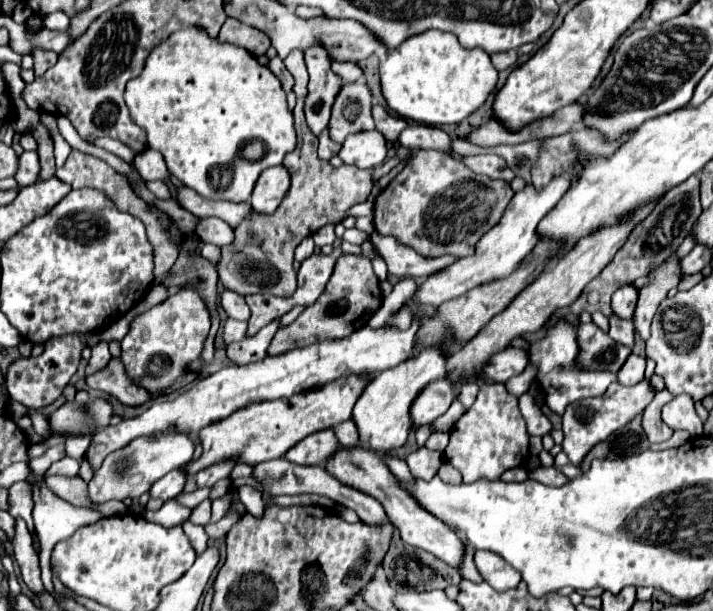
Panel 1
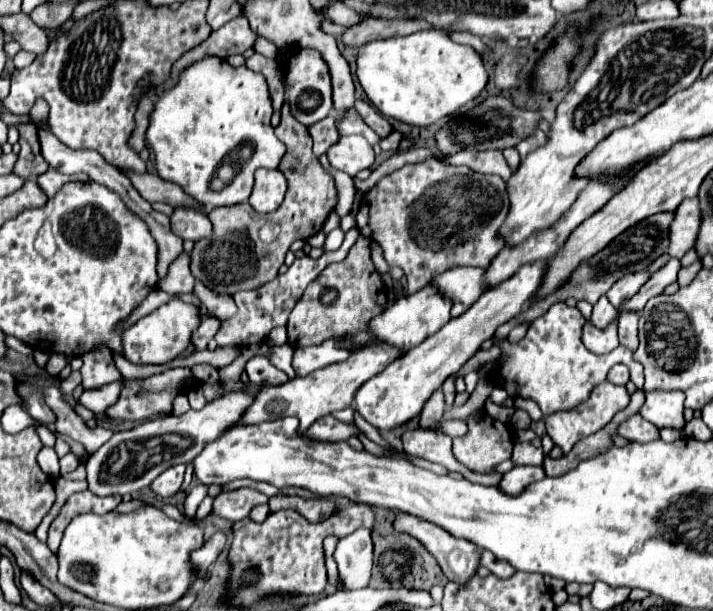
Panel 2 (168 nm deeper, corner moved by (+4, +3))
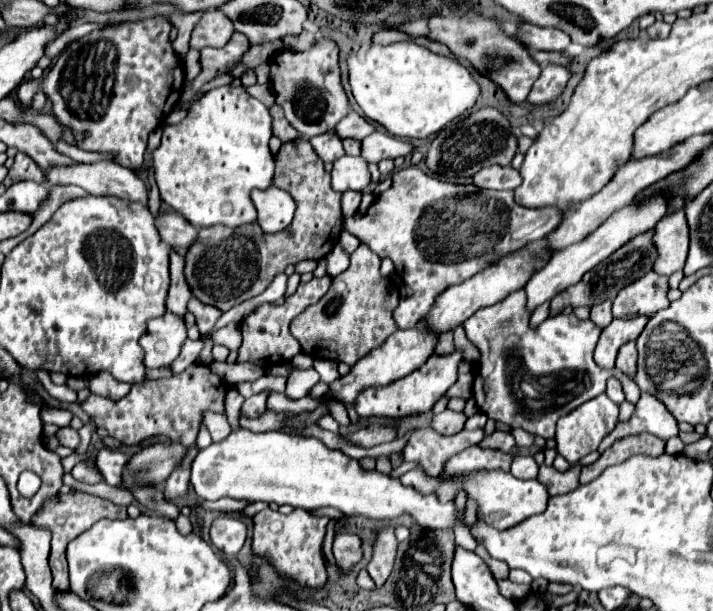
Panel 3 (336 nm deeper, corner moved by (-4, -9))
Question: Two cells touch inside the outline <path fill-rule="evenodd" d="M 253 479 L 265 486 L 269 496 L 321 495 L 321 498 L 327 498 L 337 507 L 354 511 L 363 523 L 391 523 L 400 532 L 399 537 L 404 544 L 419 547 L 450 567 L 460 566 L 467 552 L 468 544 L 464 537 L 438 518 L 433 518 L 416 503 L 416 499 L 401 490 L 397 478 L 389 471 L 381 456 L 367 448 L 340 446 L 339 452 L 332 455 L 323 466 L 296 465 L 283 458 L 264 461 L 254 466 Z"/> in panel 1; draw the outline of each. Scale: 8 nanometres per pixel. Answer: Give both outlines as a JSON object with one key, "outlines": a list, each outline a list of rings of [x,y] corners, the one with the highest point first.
{"outlines":[[[[340,446],[339,452],[332,455],[323,466],[330,475],[336,477],[344,485],[359,489],[366,495],[377,499],[383,507],[385,515],[388,516],[389,523],[400,532],[399,537],[404,544],[414,548],[419,547],[432,556],[438,557],[438,560],[444,561],[450,567],[457,568],[463,562],[468,548],[464,537],[445,526],[445,523],[441,523],[438,518],[433,518],[433,515],[428,514],[423,507],[420,507],[419,503],[416,503],[416,499],[401,490],[397,478],[389,471],[385,461],[377,452],[363,447]]],[[[278,458],[276,460],[264,461],[254,466],[253,479],[256,479],[265,490],[269,491],[269,496],[294,496],[300,494],[321,495],[321,498],[327,498],[337,507],[346,507],[358,515],[361,522],[366,524],[389,523],[388,516],[380,502],[371,495],[366,495],[359,489],[344,485],[336,477],[330,475],[324,466],[302,466],[296,465],[287,459]]]]}

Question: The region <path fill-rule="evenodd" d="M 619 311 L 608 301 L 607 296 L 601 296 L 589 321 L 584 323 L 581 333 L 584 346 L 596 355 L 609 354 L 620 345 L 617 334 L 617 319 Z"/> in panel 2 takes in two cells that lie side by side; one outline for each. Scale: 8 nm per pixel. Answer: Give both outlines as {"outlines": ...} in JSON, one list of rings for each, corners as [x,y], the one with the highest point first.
{"outlines":[[[[606,295],[601,296],[597,300],[596,305],[593,305],[593,312],[589,322],[596,328],[606,329],[609,324],[613,324],[613,321],[617,321],[619,313],[618,309],[608,301]]],[[[617,321],[609,324],[606,329],[596,328],[591,322],[584,323],[581,333],[584,346],[596,355],[609,354],[620,345],[617,334]]]]}

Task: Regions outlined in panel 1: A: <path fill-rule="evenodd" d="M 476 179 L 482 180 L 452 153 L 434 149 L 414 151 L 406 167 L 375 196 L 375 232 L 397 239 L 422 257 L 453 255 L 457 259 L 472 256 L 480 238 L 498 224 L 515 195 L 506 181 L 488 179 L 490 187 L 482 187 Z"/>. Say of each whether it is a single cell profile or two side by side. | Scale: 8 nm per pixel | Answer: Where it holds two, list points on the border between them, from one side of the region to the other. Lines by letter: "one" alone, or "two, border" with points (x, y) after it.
A: one

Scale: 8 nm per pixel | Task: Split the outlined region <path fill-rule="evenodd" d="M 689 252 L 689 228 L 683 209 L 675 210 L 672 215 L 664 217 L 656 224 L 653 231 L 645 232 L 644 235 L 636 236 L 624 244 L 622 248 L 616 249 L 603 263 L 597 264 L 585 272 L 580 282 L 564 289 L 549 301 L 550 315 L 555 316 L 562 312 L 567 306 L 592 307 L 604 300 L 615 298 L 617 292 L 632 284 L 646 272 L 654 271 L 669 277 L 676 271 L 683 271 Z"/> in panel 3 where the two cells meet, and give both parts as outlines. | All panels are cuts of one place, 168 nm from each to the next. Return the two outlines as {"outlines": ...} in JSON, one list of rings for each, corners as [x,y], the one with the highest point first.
{"outlines":[[[[683,209],[664,217],[653,231],[657,256],[652,271],[666,277],[683,271],[689,252],[689,228]]],[[[649,231],[645,232],[644,235],[636,236],[635,239],[624,244],[622,248],[616,249],[616,252],[608,256],[606,260],[603,260],[603,263],[597,264],[596,267],[585,272],[580,282],[564,289],[560,294],[556,294],[549,301],[549,316],[560,314],[567,306],[576,309],[577,307],[592,307],[604,300],[613,301],[621,288],[632,284],[646,272],[652,271],[652,264],[655,263],[657,256],[655,244],[652,242],[653,234],[654,231]]]]}

